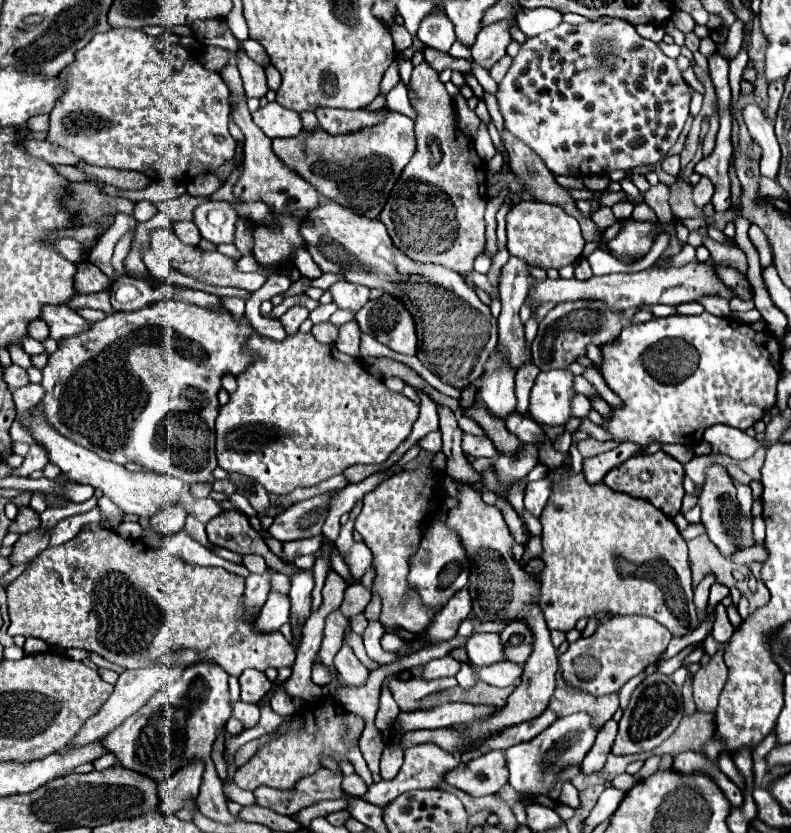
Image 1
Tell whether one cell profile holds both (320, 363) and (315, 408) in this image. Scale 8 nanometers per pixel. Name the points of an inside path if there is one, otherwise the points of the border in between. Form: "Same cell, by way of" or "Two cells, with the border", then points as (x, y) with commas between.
Same cell, by way of (312, 396), (316, 403)

